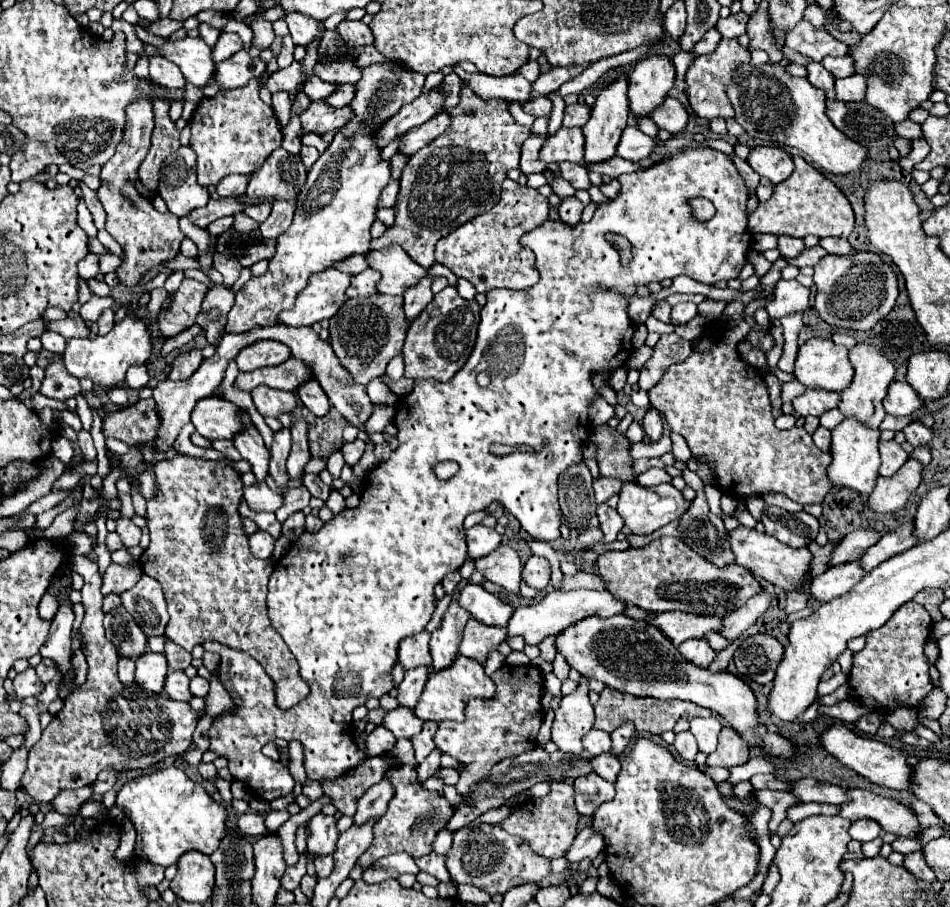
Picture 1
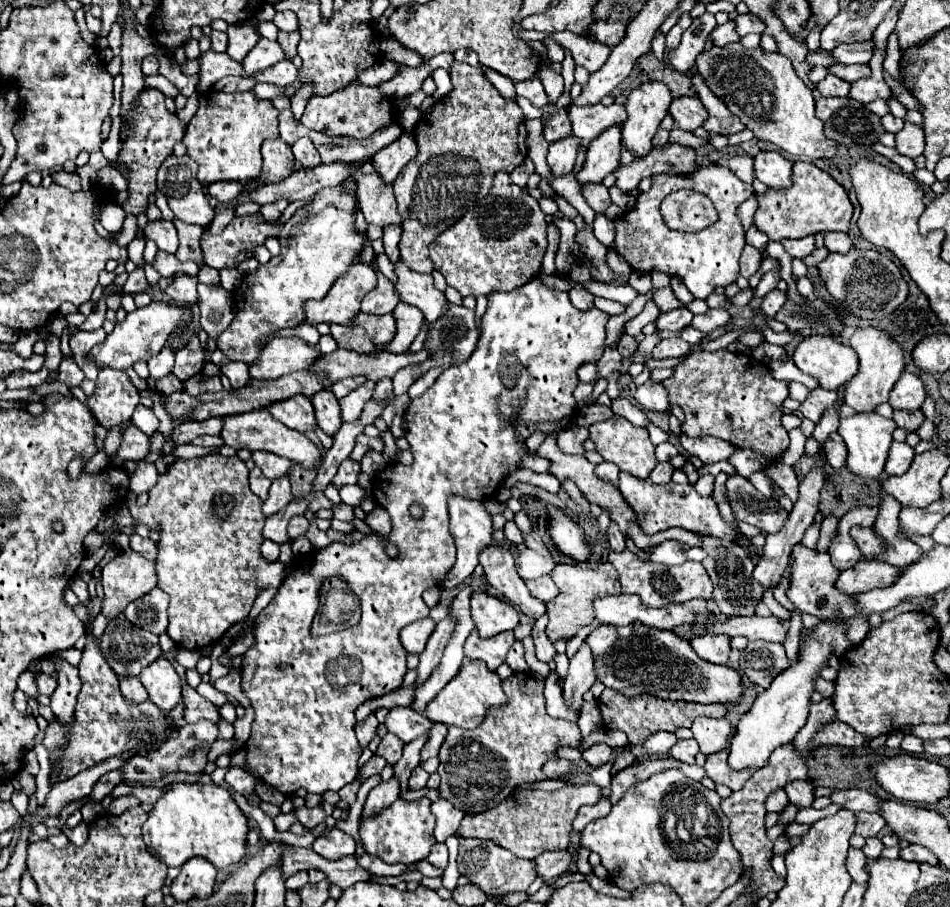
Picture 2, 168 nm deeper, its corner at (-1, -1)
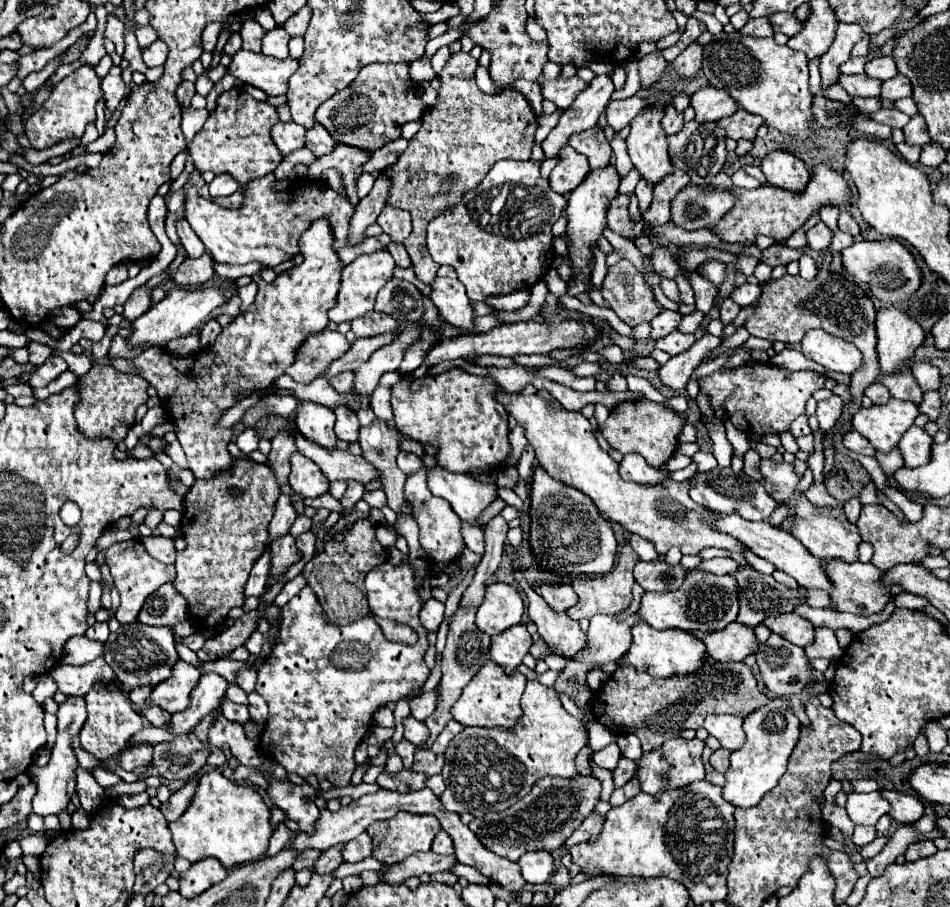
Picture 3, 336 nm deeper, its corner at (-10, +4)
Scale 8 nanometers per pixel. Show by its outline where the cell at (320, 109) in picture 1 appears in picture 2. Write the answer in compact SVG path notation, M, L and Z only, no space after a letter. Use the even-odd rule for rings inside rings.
M347 85L341 91L335 91L327 97L315 95L309 99L305 113L301 117L301 123L309 129L315 131L325 131L331 135L349 135L355 139L365 139L373 131L385 127L385 123L395 119L395 107L393 101L377 91L377 87L367 87L367 85Z

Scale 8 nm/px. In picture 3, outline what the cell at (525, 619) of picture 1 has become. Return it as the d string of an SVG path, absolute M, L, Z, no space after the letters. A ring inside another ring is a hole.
M694 566L686 570L686 580L680 588L672 592L646 592L640 604L640 616L656 630L676 628L684 632L702 632L710 634L714 630L724 630L738 616L738 586L732 574L716 576Z

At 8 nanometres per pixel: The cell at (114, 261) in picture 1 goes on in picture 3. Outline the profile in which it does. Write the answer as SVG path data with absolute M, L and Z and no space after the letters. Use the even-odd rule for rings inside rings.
M124 264L114 266L114 268L106 274L106 284L110 284L110 286L122 284L124 280L128 280L128 272L126 272L126 266L124 266Z

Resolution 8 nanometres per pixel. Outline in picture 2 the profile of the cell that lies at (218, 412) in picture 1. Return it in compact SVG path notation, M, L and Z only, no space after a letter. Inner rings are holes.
M257 409L257 411L249 411L249 413L237 413L237 415L225 415L223 417L223 429L221 429L219 437L223 439L225 445L229 445L233 449L249 449L249 451L263 449L263 451L271 451L275 455L287 457L291 461L297 461L297 463L301 463L307 469L317 467L317 463L321 459L321 451L305 435L281 425L265 409Z

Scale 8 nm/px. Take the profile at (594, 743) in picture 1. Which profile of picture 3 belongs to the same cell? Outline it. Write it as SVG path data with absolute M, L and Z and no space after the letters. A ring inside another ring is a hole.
M612 742L608 744L606 748L594 752L594 762L600 766L600 768L606 768L606 770L614 770L618 766L618 760L620 760L620 750L618 746Z

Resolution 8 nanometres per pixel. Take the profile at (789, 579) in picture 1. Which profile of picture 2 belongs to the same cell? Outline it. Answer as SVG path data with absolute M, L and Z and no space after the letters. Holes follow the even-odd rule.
M797 543L791 549L789 555L791 575L789 575L789 589L787 597L795 605L799 613L809 613L813 617L833 617L833 615L851 615L853 613L853 601L847 593L841 593L833 587L833 581L837 579L839 571L831 565L831 559L827 553L819 553L815 549L805 547L803 543Z

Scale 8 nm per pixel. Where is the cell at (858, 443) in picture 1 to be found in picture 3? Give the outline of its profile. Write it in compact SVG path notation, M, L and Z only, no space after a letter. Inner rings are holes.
M890 398L888 404L874 404L870 408L860 408L854 418L854 430L866 436L872 446L880 452L892 450L902 434L914 424L914 418L920 414L920 408L908 400Z

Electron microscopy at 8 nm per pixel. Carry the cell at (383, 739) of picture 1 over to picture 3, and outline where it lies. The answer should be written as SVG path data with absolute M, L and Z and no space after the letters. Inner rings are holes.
M402 740L402 742L396 746L396 750L398 750L398 754L400 754L402 760L404 760L404 768L410 768L410 766L414 764L414 750L416 750L416 746L414 746L412 742Z

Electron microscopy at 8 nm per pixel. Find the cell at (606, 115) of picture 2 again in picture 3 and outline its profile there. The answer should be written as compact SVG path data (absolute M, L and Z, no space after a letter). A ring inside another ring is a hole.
M632 96L626 100L618 100L618 102L610 102L606 108L606 116L608 116L608 124L620 132L622 128L630 126L630 122L642 114L644 110L650 110L650 104L640 98L640 96Z

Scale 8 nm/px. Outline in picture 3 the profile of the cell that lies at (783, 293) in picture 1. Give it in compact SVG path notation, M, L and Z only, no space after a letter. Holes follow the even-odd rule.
M802 254L802 258L798 262L800 262L800 276L804 280L812 280L816 276L816 272L818 272L814 258L810 258L808 254Z

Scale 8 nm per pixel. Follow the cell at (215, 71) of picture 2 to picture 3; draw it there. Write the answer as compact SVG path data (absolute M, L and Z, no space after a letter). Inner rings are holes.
M240 50L232 56L228 72L242 80L244 84L256 86L268 96L284 96L288 92L288 78L296 70L296 60L278 60L266 54L254 54Z

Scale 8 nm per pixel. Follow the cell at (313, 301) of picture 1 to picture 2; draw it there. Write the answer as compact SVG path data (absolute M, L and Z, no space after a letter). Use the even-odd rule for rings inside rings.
M353 265L341 275L321 301L307 301L303 307L305 323L349 323L359 311L359 303L377 283L375 271L367 265Z

